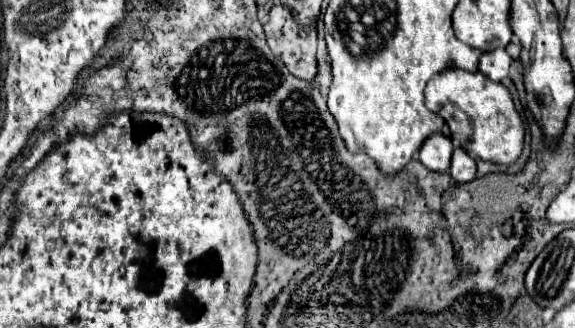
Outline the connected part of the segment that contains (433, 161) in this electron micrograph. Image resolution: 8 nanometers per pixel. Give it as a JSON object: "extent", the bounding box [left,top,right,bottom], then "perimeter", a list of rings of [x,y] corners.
{"extent":[420,134,452,172],"perimeter":[[[434,134],[424,142],[424,148],[420,148],[420,162],[434,172],[444,172],[450,166],[452,158],[452,140],[444,134]]]}

